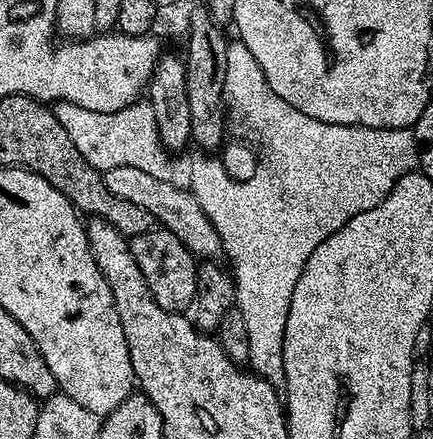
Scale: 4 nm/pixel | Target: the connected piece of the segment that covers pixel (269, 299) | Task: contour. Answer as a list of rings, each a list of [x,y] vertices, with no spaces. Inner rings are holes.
[[[239,41],[229,42],[226,49],[224,97],[227,110],[240,111],[245,129],[256,131],[260,138],[260,172],[250,177],[250,181],[234,181],[222,167],[220,158],[200,153],[192,159],[190,190],[198,205],[202,205],[206,217],[210,217],[223,252],[232,258],[230,267],[236,281],[234,307],[242,311],[249,342],[247,366],[271,387],[280,389],[284,385],[282,341],[286,337],[290,297],[294,297],[294,285],[298,285],[298,277],[302,277],[302,269],[310,253],[314,253],[326,237],[338,233],[350,217],[366,209],[374,209],[374,205],[381,203],[390,189],[394,189],[396,182],[417,166],[416,132],[410,127],[351,127],[306,117],[302,109],[294,109],[294,105],[282,101],[282,97],[270,89],[262,73],[262,65],[254,61],[254,53]]]

